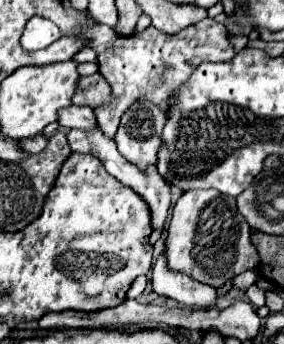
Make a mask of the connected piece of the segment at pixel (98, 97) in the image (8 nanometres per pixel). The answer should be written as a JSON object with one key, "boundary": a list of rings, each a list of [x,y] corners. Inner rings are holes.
{"boundary":[[[97,72],[93,76],[83,76],[79,80],[77,92],[73,96],[73,104],[97,108],[109,102],[109,98],[111,98],[111,86],[105,84],[105,78],[101,78],[101,74]]]}

